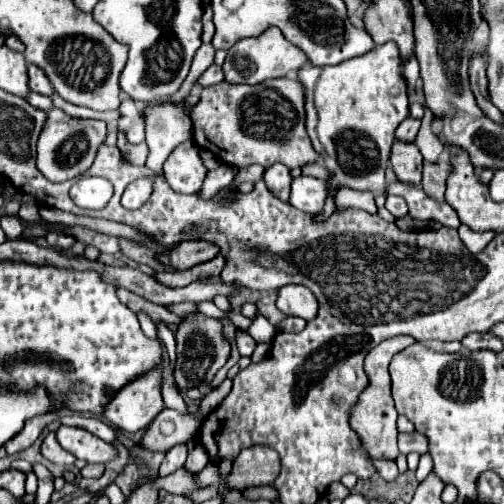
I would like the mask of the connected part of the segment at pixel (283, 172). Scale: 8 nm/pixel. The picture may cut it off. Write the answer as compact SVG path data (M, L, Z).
M274 164L274 166L266 168L264 182L270 188L270 192L274 192L282 200L288 200L292 176L290 176L290 170L284 164Z

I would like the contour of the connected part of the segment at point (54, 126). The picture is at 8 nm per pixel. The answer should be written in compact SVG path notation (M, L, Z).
M52 108L48 112L44 130L38 138L36 166L50 182L66 182L76 176L82 176L94 162L94 156L104 138L106 138L106 122L90 118L74 118L60 108Z

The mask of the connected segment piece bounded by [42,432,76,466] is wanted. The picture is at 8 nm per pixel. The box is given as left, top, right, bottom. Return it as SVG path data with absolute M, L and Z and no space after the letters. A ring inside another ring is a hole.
M48 432L48 434L46 434L46 438L44 438L44 442L42 442L42 454L46 456L46 460L50 460L50 462L54 462L54 464L66 464L66 466L70 466L70 464L76 462L74 454L72 454L72 452L66 452L66 450L58 444L56 432Z

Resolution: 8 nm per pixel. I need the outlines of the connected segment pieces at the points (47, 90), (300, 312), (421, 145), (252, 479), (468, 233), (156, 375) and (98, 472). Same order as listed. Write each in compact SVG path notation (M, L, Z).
M34 64L28 66L28 84L30 84L30 90L32 92L38 92L38 94L44 94L44 96L52 96L54 94L54 88L48 80L48 76Z
M284 286L278 290L278 300L276 306L280 312L284 314L294 314L300 316L304 320L312 320L316 316L318 310L318 302L314 298L314 294L304 288L304 286Z
M424 107L422 128L420 128L420 132L418 132L418 136L416 136L414 144L416 144L416 146L418 146L418 150L422 152L424 160L434 164L434 160L438 160L438 158L440 158L440 154L442 154L442 150L444 150L444 146L440 144L440 140L434 136L434 132L432 132L432 128L430 128L430 120L432 120L432 118L434 118L434 116L432 116L432 112L428 108Z
M268 446L244 448L224 478L228 490L244 492L254 486L272 484L280 474L280 456Z
M464 224L458 228L458 232L460 232L460 240L464 242L464 246L474 254L478 250L484 250L488 246L488 242L494 238L494 232L474 232Z
M162 364L154 368L154 372L146 372L140 380L126 384L122 392L116 394L112 404L106 404L102 410L102 418L116 428L136 432L148 426L164 408L162 396Z
M88 463L81 471L81 475L83 478L98 478L103 475L105 471L105 464L96 463L91 464Z

